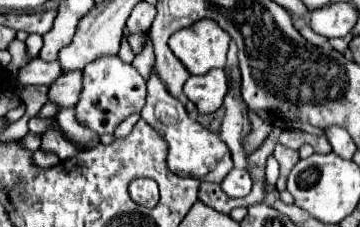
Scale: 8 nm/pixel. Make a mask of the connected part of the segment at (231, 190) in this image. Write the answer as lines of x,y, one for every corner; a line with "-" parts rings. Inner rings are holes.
231,169
227,173
227,179
223,179
221,191
229,197
245,197
245,195
249,195
251,185
253,185
253,181
251,181
247,169

